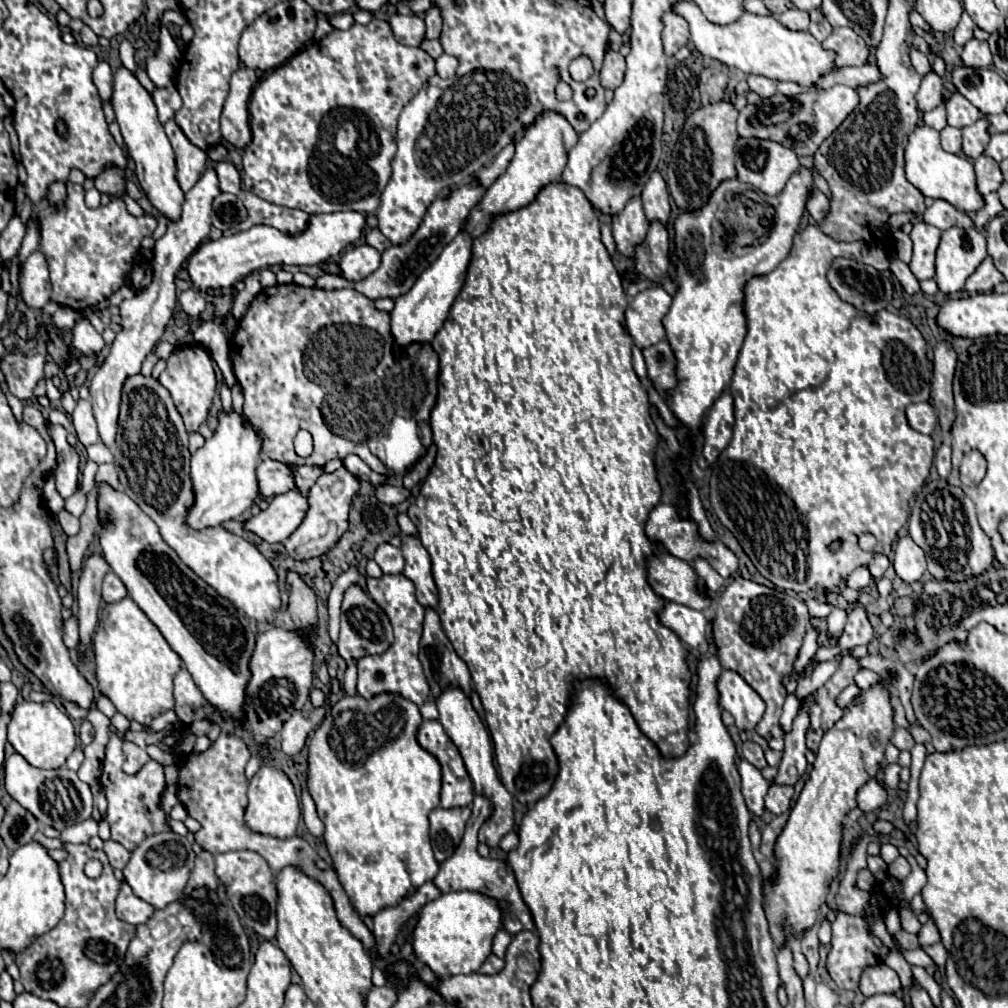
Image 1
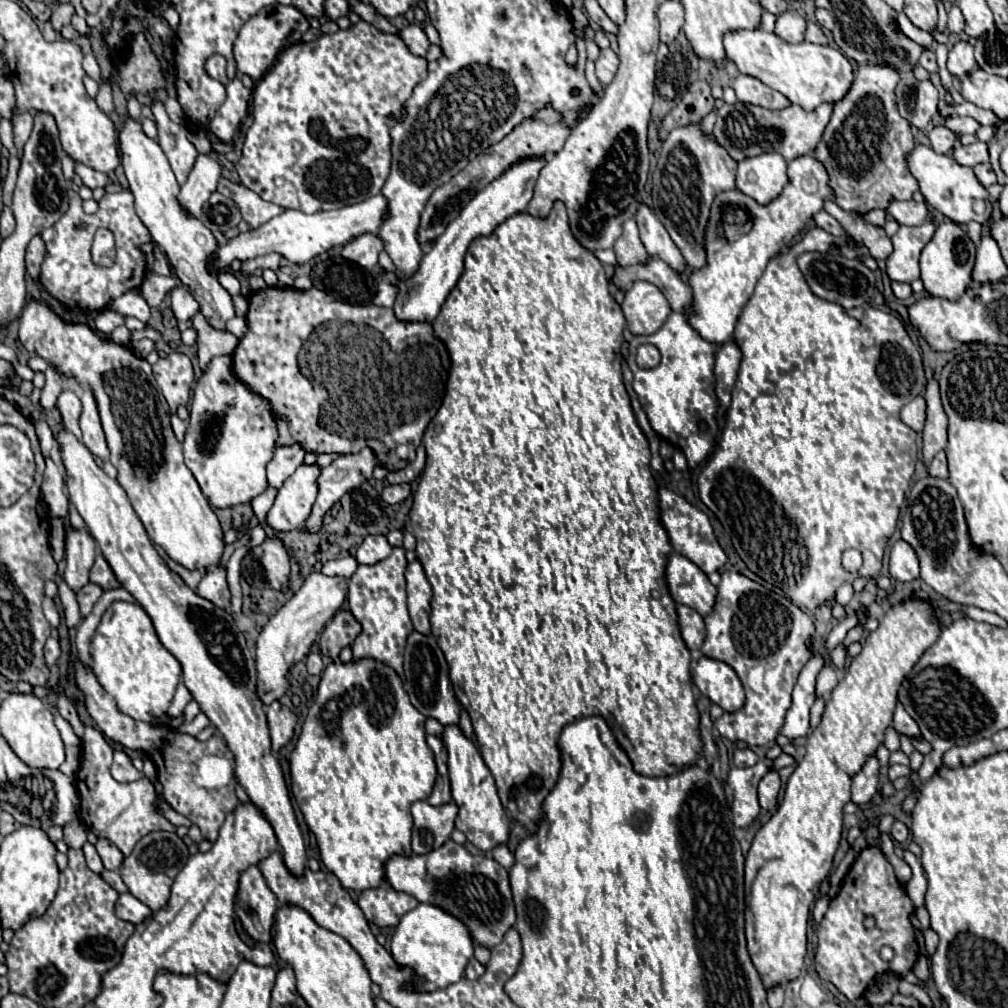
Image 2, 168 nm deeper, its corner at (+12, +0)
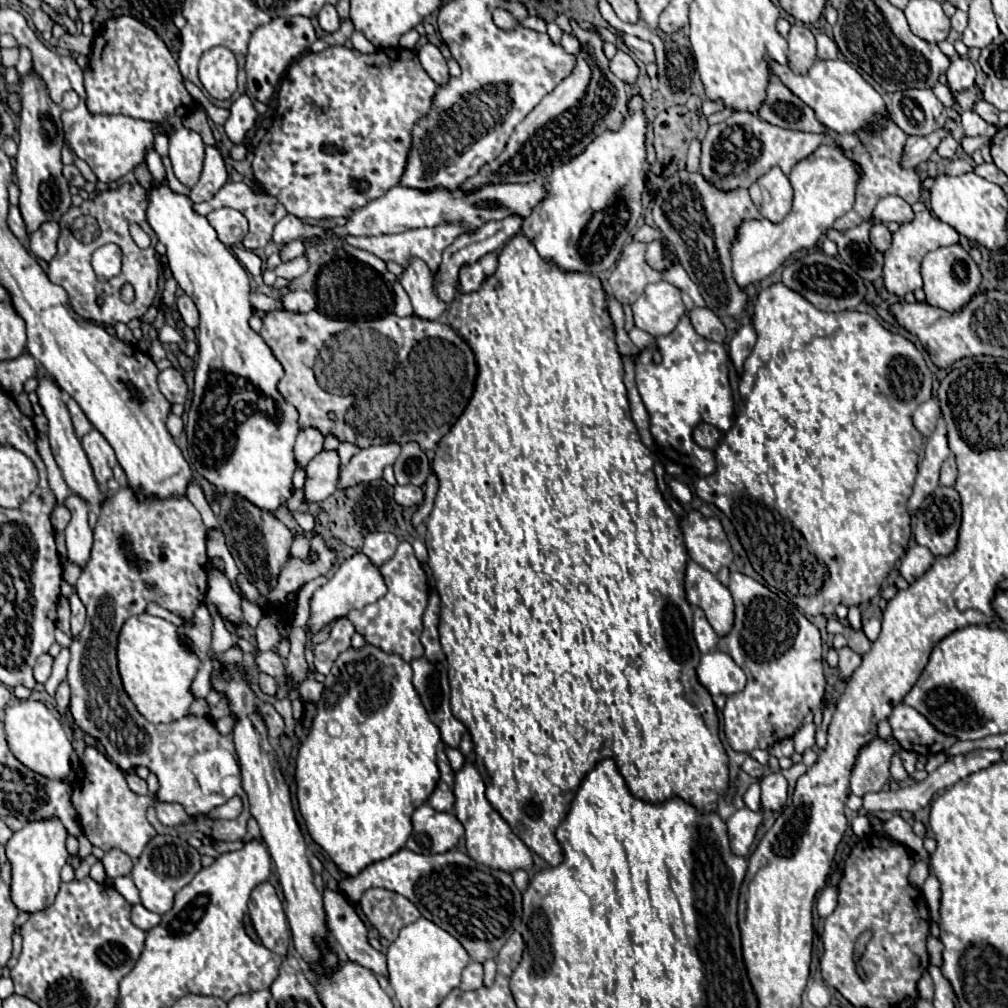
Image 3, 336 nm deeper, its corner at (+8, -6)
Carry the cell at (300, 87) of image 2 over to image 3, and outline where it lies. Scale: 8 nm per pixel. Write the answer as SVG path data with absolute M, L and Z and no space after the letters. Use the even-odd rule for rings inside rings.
M328 46L322 52L306 52L280 82L274 124L254 150L254 180L298 218L324 220L352 214L400 182L410 150L410 130L430 110L434 92L436 82L420 66L416 52L408 48L362 54L356 48Z

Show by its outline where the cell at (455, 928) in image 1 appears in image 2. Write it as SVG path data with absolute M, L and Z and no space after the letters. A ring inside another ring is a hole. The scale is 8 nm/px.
M418 904L414 910L400 918L400 924L396 926L390 942L390 954L400 968L410 968L414 974L412 984L404 986L404 990L432 992L442 990L462 978L464 968L474 954L474 942L460 920L448 916L448 912L444 912L442 908Z

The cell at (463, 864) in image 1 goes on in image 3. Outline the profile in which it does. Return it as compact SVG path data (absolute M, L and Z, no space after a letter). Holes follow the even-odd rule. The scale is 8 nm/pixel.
M402 848L390 858L370 864L358 876L340 882L340 890L354 902L360 902L364 890L372 886L406 896L424 918L458 938L476 962L484 962L498 954L514 932L512 920L516 910L522 910L522 892L508 872L476 864L458 850L446 854L416 854Z

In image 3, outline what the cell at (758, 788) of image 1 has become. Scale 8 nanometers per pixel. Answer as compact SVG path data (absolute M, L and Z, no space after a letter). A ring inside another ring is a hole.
M748 808L736 810L726 820L728 834L730 834L730 846L732 846L734 854L740 854L740 856L748 854L760 822L762 822L762 814L760 812L752 812Z

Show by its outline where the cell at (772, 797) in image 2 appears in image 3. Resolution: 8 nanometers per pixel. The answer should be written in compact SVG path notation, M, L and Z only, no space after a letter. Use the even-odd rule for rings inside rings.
M770 772L764 778L760 778L758 782L762 786L760 812L766 812L766 810L778 812L778 810L782 810L782 806L786 804L786 790L788 790L786 778L778 772Z

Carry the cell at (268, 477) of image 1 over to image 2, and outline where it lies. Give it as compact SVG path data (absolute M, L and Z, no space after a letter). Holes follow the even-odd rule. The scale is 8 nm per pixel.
M300 442L290 446L278 446L274 452L274 458L268 464L268 484L274 488L280 488L284 480L304 462L306 450Z

